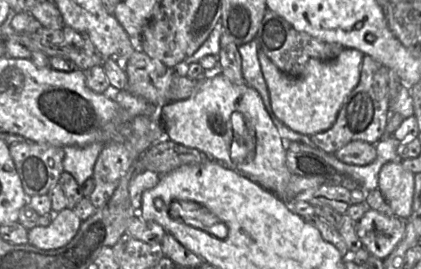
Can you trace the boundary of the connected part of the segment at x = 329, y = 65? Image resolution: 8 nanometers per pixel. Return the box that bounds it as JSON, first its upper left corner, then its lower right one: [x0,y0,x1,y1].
[258,48,364,136]

